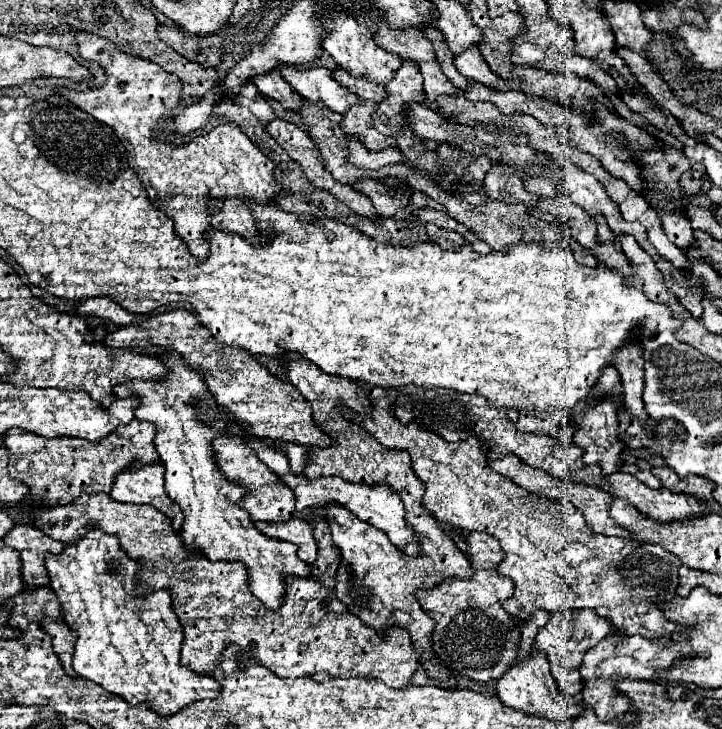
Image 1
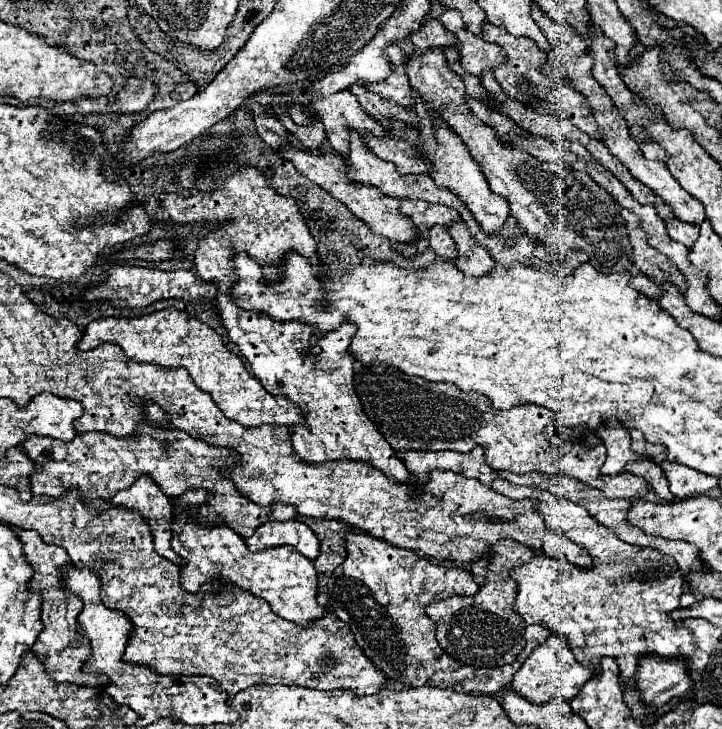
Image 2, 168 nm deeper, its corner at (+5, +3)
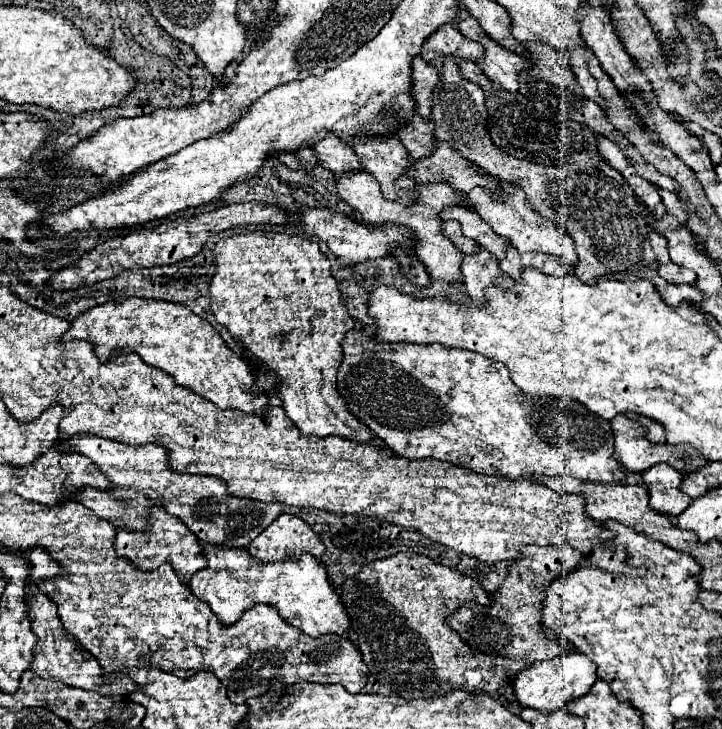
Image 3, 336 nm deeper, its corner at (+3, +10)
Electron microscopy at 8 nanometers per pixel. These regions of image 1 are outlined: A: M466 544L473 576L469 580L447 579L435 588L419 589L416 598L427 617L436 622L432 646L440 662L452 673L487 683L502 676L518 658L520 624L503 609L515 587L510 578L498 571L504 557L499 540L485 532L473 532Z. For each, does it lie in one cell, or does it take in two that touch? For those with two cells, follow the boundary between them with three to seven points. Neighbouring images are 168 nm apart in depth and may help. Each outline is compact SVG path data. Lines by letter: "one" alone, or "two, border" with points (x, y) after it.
A: one

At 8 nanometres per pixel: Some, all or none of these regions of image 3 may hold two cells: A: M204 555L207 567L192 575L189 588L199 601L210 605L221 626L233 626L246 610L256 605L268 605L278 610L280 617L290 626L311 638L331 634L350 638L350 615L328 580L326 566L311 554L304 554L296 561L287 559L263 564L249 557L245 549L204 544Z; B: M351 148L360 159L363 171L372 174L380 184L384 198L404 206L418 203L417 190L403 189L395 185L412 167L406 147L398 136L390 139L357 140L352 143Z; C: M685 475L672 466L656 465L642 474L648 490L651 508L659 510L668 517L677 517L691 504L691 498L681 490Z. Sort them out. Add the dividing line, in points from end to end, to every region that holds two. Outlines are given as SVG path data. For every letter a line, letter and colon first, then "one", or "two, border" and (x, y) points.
A: one
B: one
C: one

